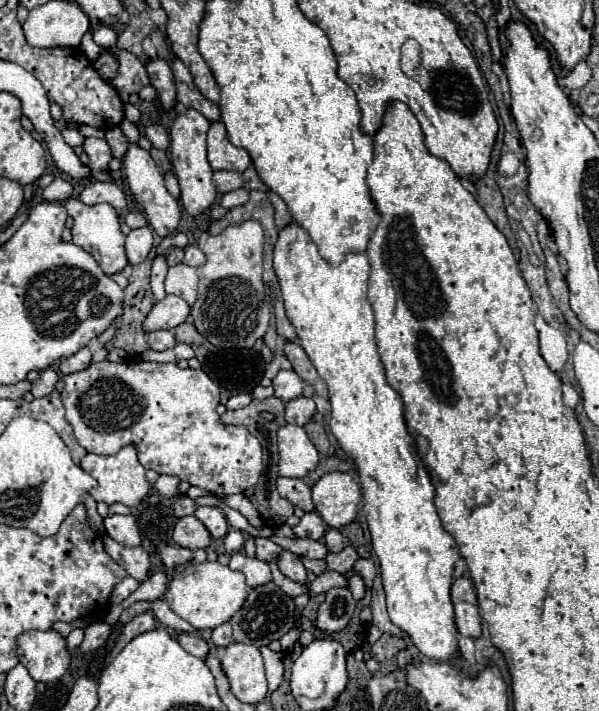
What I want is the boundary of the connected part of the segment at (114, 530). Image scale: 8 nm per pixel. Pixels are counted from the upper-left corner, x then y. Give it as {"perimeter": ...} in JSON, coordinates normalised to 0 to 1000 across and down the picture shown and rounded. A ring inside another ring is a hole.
{"perimeter":[[[182,723],[175,729],[175,745],[192,762],[199,762],[205,768],[232,768],[235,765],[235,754],[232,754],[222,726]]]}

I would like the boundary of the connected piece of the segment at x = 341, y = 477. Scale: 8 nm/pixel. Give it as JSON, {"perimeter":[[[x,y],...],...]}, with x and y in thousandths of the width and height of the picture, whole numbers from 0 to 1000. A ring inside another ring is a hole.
{"perimeter":[[[549,664],[523,684],[523,709],[553,743],[573,743],[596,729],[603,684],[579,664]]]}

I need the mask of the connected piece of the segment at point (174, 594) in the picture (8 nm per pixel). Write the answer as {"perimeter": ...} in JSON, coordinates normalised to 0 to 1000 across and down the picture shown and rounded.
{"perimeter":[[[336,790],[336,793],[312,793],[282,819],[282,827],[275,833],[275,847],[282,855],[312,872],[326,886],[346,886],[362,883],[366,878],[379,875],[409,847],[412,841],[412,821],[409,810],[402,805],[386,802],[382,796],[369,790]]]}

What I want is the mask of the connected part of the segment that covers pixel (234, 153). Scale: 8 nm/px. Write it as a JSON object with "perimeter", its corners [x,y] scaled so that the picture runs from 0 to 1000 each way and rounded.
{"perimeter":[[[356,172],[346,186],[346,219],[356,239],[406,242],[419,231],[416,214],[379,197],[379,183],[369,172]]]}

